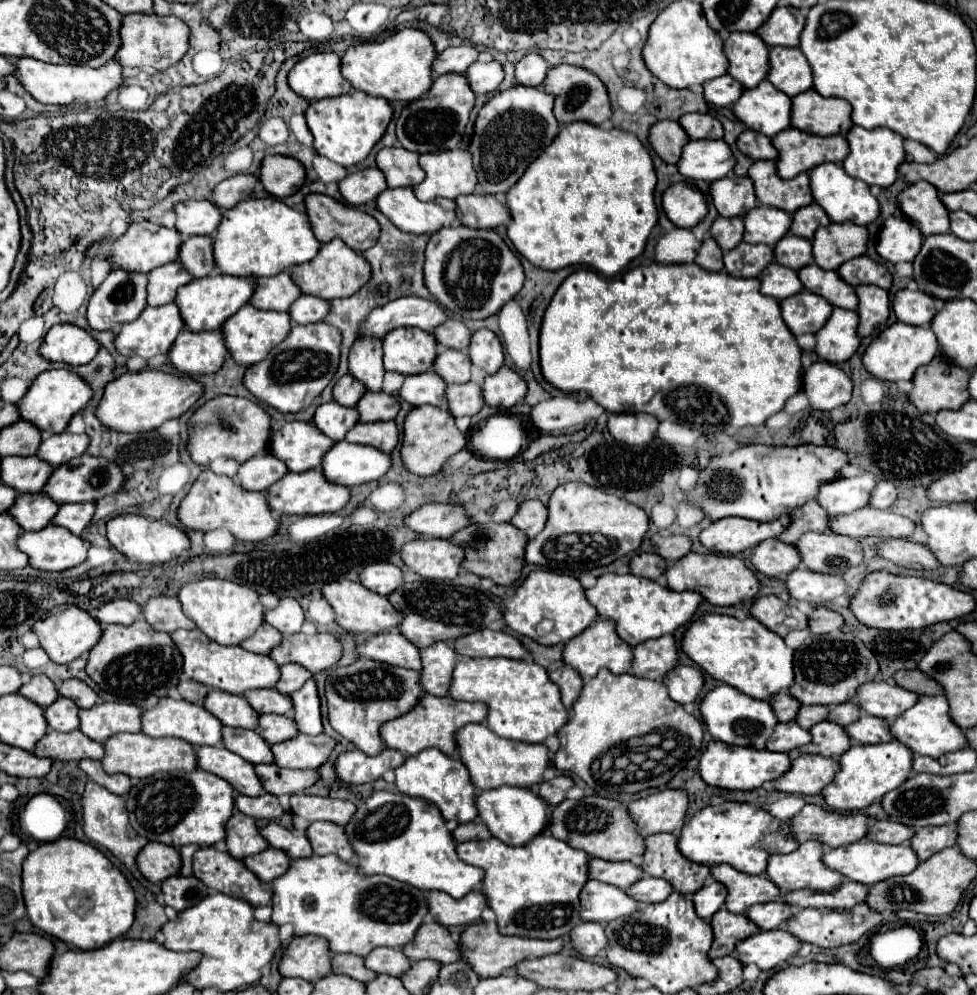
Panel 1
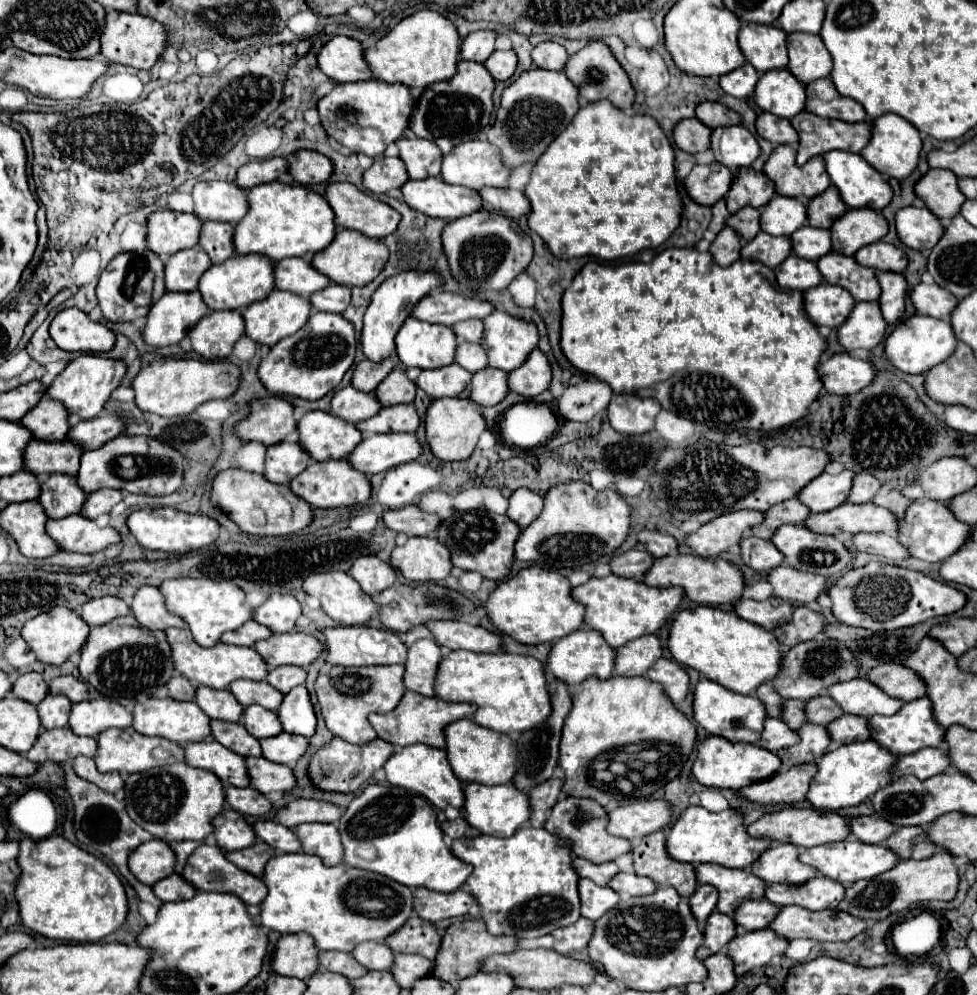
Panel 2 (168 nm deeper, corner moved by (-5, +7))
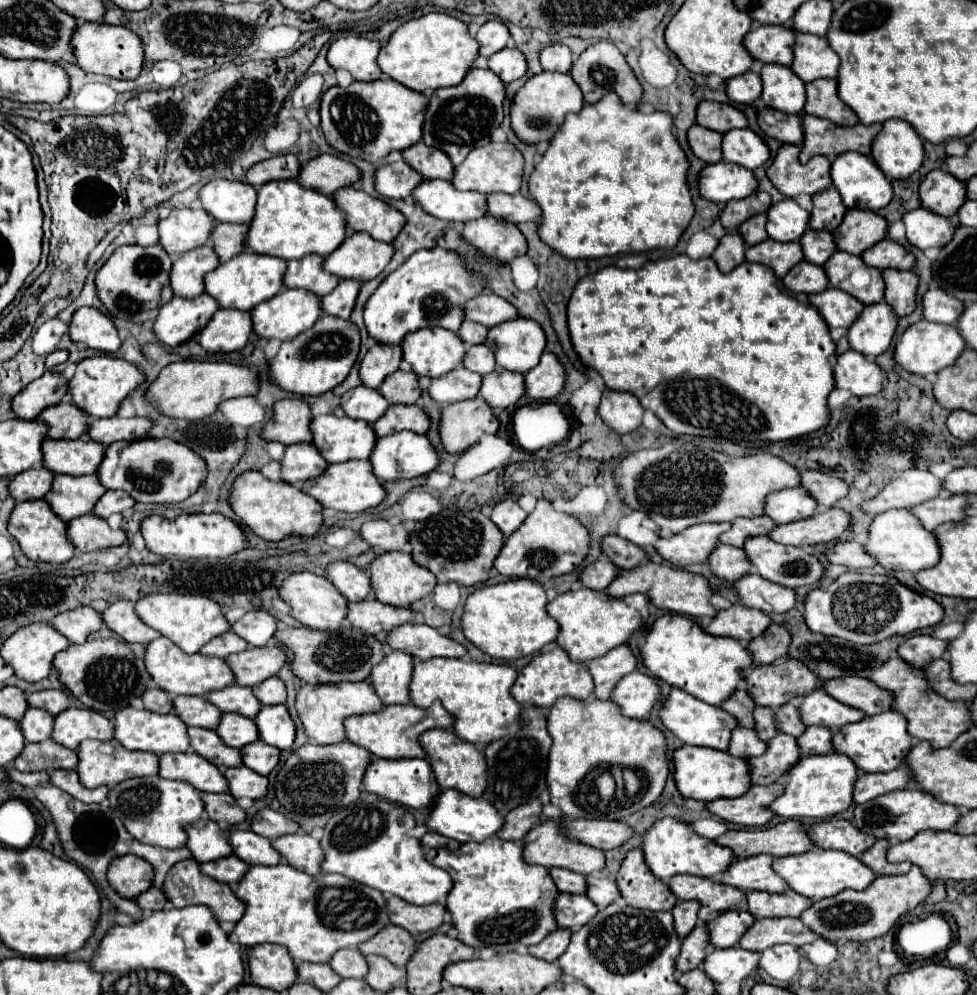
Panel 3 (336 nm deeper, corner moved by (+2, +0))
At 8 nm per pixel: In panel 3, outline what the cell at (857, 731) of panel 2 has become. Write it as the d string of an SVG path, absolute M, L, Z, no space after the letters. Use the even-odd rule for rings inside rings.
M808 726L804 730L804 734L798 736L796 740L798 740L798 748L800 748L802 756L832 752L832 748L830 748L830 730L828 728Z

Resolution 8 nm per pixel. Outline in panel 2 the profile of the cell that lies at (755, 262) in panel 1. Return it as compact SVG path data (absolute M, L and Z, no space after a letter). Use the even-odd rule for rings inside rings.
M757 233L757 237L741 247L741 259L759 261L769 269L775 269L785 257L791 255L791 245L787 237L769 237L767 233Z

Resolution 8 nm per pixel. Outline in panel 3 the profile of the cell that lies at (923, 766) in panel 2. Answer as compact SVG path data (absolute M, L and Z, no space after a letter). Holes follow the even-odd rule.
M898 768L884 774L864 774L860 772L854 782L854 804L864 804L868 800L874 800L882 794L902 790L910 784L910 778L906 776L906 768Z

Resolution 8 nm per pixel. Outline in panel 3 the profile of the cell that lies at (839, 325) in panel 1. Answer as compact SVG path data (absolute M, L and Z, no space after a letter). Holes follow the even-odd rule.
M886 302L866 306L862 310L862 316L858 316L858 320L850 326L850 346L864 356L876 358L890 348L896 326L898 316L894 314L892 306L888 306Z

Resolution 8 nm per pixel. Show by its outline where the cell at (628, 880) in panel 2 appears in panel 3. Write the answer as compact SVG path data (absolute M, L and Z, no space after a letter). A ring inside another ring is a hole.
M590 874L590 876L586 876L586 896L596 906L606 906L618 898L618 886L612 880L598 878L598 876Z

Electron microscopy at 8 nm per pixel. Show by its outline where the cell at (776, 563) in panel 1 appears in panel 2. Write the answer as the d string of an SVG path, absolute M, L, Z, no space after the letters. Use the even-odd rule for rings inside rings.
M753 535L741 539L741 555L743 555L745 565L753 567L759 573L779 567L785 559L781 555L781 551L777 551L773 541L765 541L765 539L759 539Z

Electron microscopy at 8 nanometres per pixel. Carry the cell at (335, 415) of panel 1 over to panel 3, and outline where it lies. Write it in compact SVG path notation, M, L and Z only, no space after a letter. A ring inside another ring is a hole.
M358 386L342 396L344 414L356 420L366 420L370 426L374 426L374 422L386 412L386 408L386 398L378 390L372 390L368 386Z

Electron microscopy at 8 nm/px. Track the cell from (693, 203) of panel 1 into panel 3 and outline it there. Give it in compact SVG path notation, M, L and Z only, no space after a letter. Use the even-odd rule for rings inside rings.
M732 162L710 164L700 174L700 194L712 202L730 202L756 192L758 180L752 170Z

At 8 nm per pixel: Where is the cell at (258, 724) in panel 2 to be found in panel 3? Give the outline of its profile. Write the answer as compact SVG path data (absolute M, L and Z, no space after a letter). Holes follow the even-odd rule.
M222 714L216 734L222 738L226 746L232 746L232 748L242 748L258 740L258 730L254 728L254 722L238 714Z

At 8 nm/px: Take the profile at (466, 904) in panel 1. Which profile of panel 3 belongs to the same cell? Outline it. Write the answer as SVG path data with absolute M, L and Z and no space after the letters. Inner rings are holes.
M392 896L386 900L386 906L390 910L390 924L404 928L412 936L436 930L446 918L446 908L442 904L414 906Z

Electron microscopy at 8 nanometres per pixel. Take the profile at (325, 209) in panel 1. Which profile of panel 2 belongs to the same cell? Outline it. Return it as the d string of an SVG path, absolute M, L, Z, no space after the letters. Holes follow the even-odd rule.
M329 183L325 189L325 199L329 201L329 205L335 213L335 225L339 229L355 229L371 239L383 239L385 235L393 233L393 229L397 229L397 225L401 221L401 215L395 209L365 195L355 185L349 185L349 183Z

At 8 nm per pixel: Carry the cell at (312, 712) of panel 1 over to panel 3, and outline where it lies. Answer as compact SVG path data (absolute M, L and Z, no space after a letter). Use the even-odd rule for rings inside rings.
M284 704L278 706L262 706L258 716L254 718L258 728L258 738L274 748L290 750L294 744L294 722Z

